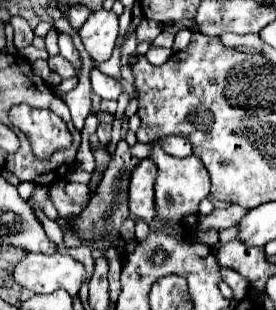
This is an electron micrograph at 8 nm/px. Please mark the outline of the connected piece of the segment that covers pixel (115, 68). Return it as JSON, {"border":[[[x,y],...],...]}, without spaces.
{"border":[[[121,37],[121,41],[117,43],[115,51],[113,51],[113,57],[105,63],[95,63],[95,67],[105,73],[105,75],[113,75],[115,79],[121,77],[121,49],[123,49],[123,43],[125,43],[125,37]]]}

